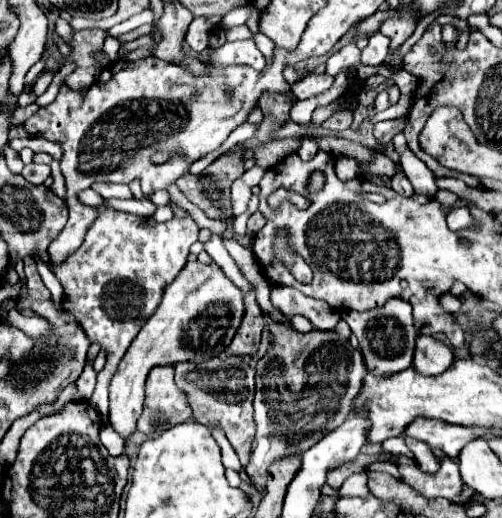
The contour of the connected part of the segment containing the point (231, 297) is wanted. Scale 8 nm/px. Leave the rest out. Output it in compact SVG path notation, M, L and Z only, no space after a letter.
M187 262L185 268L181 270L181 274L165 290L161 306L155 310L153 318L149 318L149 322L145 322L145 326L141 328L137 338L131 342L125 358L121 360L121 366L117 368L115 376L111 378L111 384L109 384L109 424L111 424L111 428L127 442L129 436L135 432L135 422L143 410L143 398L145 398L143 384L145 384L149 370L153 366L173 366L177 362L193 362L193 358L209 360L209 358L223 354L225 348L231 344L231 340L243 320L243 314L245 314L243 292L223 274L223 270L215 262L211 262L211 264Z

